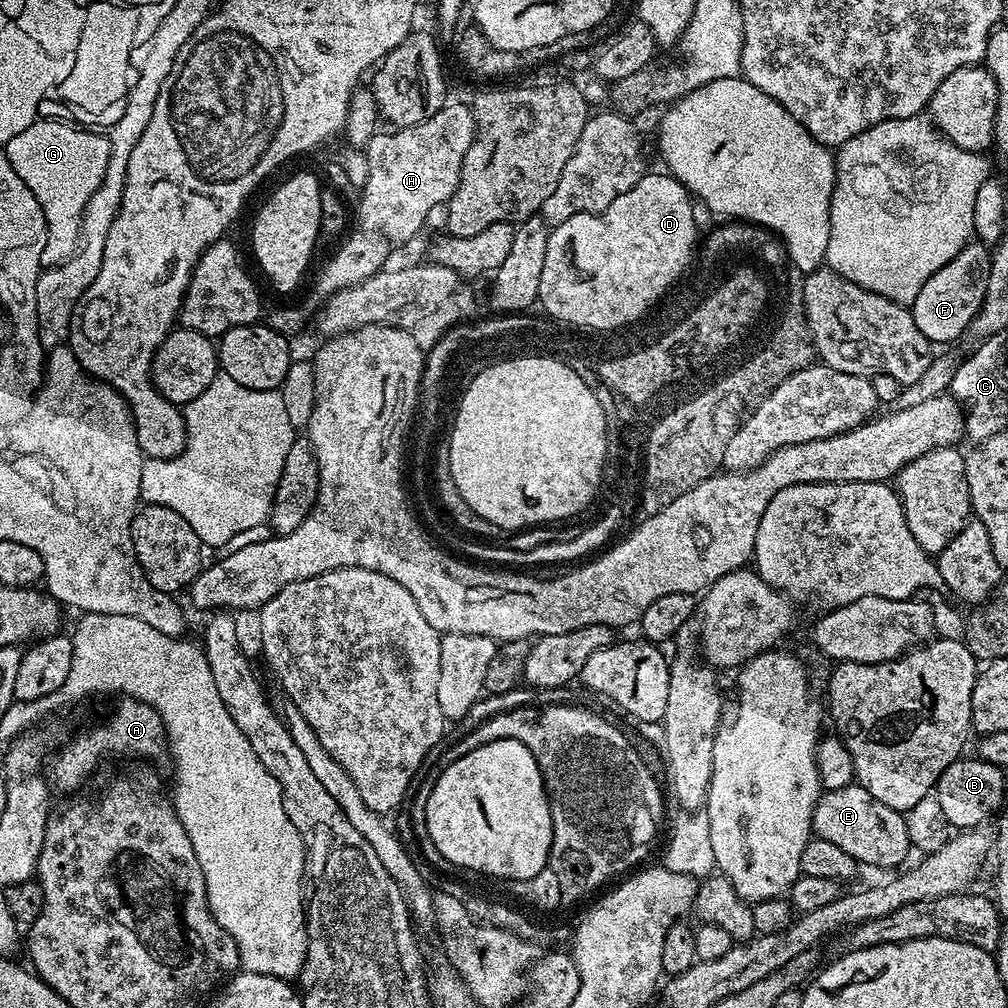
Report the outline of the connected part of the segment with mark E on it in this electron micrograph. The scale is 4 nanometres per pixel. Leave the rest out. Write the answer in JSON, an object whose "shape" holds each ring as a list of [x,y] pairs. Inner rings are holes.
{"shape":[[[855,782],[842,790],[821,791],[820,800],[814,806],[812,831],[815,839],[834,842],[834,846],[846,850],[850,858],[861,865],[869,864],[872,868],[899,869],[899,864],[907,858],[908,850],[913,847],[907,832],[905,813],[882,806],[874,794]]]}

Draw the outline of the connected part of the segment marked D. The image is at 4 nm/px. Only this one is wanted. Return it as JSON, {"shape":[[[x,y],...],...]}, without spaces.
{"shape":[[[645,171],[644,177],[634,182],[626,194],[618,194],[606,210],[574,214],[574,218],[566,218],[566,222],[549,231],[538,297],[542,306],[567,320],[609,328],[636,316],[683,268],[692,242],[692,228],[698,224],[698,217],[692,209],[694,197],[675,176],[659,171]]]}

